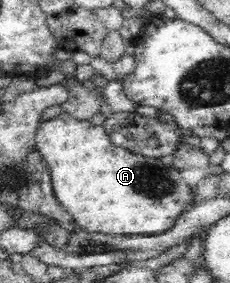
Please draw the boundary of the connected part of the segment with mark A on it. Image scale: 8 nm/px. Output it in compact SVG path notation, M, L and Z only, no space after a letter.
M64 111L39 123L35 144L51 169L56 199L82 230L114 235L157 235L174 227L176 221L194 205L194 189L182 178L179 169L164 163L163 159L146 157L114 145L103 125L80 121Z

